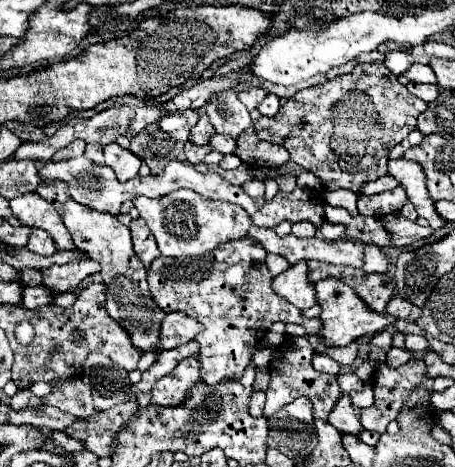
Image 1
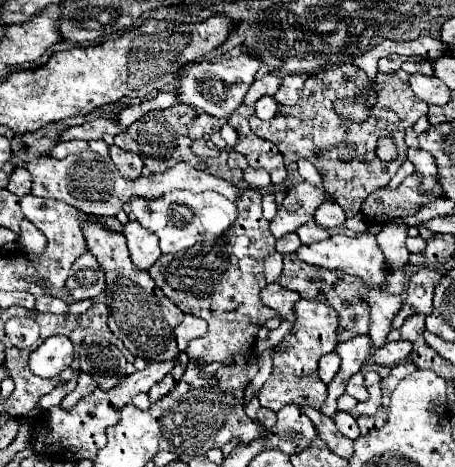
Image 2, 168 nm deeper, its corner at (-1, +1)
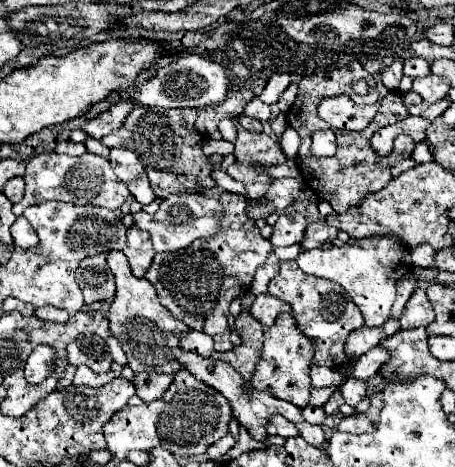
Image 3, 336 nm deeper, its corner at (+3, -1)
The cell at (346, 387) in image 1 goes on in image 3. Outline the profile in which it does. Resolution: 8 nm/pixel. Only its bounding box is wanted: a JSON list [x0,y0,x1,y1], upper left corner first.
[340,377,366,407]

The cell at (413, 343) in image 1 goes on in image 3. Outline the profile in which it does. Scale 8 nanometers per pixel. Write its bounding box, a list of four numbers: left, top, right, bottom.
[350,345,388,379]

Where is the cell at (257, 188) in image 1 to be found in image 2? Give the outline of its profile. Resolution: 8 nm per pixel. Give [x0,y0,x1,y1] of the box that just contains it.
[148,189,276,365]

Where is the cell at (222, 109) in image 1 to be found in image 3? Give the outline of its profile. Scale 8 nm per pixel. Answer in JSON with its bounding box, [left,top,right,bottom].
[132,55,228,109]

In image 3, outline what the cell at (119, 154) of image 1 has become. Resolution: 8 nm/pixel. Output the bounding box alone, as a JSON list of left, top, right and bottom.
[108,149,154,205]

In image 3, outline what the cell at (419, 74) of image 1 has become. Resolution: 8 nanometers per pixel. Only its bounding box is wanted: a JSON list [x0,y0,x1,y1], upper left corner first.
[404,57,430,77]

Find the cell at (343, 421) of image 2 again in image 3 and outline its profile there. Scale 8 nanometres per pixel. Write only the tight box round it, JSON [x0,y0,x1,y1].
[302,405,326,425]

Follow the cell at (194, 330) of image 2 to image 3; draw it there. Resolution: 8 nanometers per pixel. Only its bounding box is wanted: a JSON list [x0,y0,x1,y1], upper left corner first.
[180,331,214,357]

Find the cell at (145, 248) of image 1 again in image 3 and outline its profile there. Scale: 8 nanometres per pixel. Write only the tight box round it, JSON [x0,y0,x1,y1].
[124,225,156,277]

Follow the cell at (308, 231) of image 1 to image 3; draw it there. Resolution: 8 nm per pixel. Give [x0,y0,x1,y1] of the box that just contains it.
[300,221,338,249]

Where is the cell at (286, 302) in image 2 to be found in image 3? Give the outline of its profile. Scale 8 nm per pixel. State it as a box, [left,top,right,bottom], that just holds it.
[250,293,290,327]

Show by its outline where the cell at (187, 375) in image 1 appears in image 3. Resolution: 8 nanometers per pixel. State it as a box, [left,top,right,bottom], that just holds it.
[134,373,172,403]

